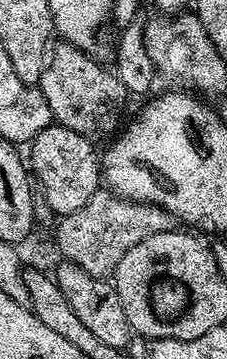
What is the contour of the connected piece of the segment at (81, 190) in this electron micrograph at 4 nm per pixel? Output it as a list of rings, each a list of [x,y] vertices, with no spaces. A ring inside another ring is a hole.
[[[58,123],[45,127],[45,131],[38,133],[29,143],[29,169],[41,194],[42,204],[44,201],[59,217],[85,207],[101,187],[101,157],[91,145],[94,145],[92,138],[77,135],[77,131],[69,131],[69,127]]]

